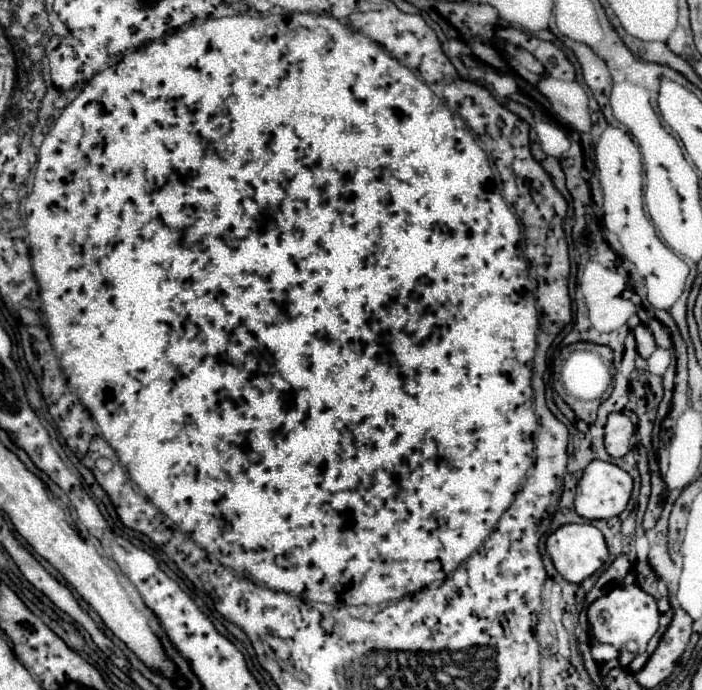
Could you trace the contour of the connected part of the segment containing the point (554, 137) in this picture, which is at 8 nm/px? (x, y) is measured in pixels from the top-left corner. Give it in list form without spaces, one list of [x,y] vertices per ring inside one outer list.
[[[541,120],[535,124],[535,130],[537,130],[539,142],[541,142],[541,148],[545,154],[559,158],[565,150],[569,150],[569,136],[563,126]]]

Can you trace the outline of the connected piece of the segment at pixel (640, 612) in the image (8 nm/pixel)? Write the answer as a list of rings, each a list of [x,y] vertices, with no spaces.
[[[637,584],[619,586],[607,596],[595,600],[587,610],[589,624],[593,628],[593,636],[597,642],[611,644],[619,650],[619,664],[627,668],[639,654],[647,650],[647,642],[659,628],[659,610],[657,600],[643,592]]]

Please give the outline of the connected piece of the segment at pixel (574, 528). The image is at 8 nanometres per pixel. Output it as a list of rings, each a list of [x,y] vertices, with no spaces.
[[[565,524],[547,538],[547,552],[557,568],[557,572],[573,584],[581,584],[585,578],[595,574],[608,559],[609,552],[605,546],[603,534],[593,524]]]

